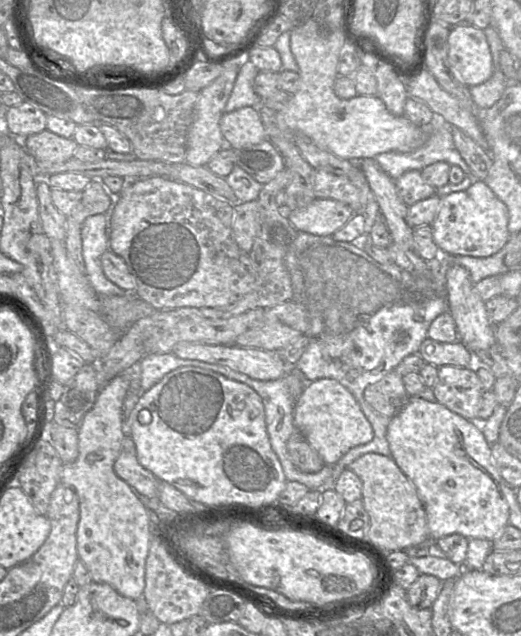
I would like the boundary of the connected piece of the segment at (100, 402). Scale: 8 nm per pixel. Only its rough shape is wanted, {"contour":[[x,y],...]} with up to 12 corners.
{"contour":[[133,365],[99,390],[60,484],[79,499],[78,560],[142,597],[149,511],[116,475]]}

